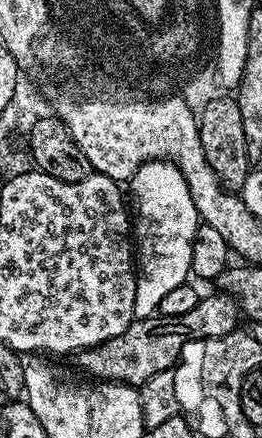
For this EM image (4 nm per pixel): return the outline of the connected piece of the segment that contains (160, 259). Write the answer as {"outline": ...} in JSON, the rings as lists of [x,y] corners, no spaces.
{"outline":[[[166,159],[142,163],[129,180],[129,187],[139,210],[139,216],[133,219],[133,247],[137,252],[137,297],[133,301],[133,313],[136,319],[150,319],[168,292],[188,282],[193,237],[201,220],[181,169]]]}

